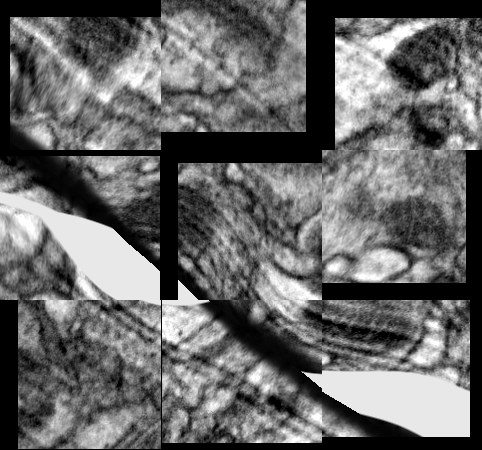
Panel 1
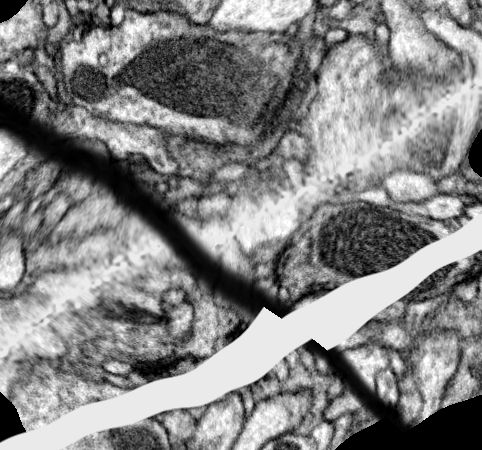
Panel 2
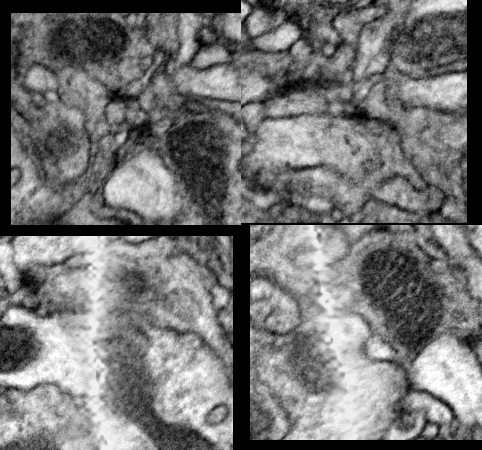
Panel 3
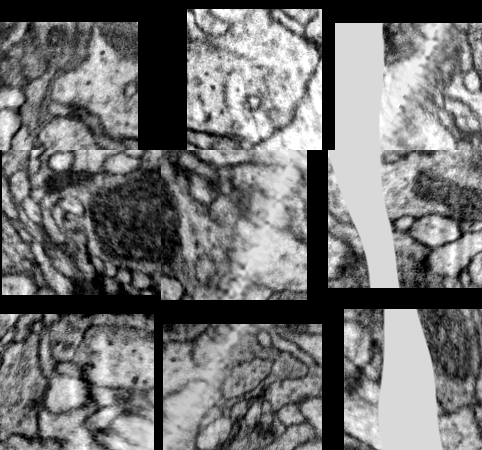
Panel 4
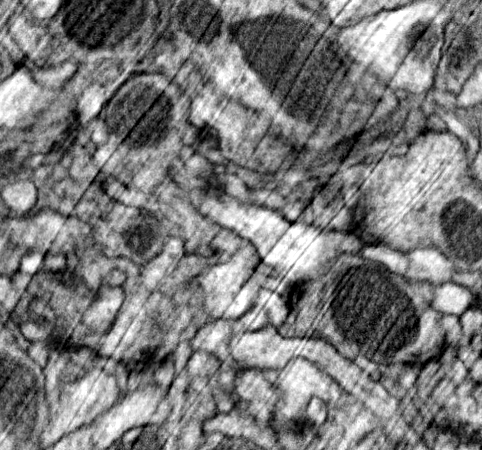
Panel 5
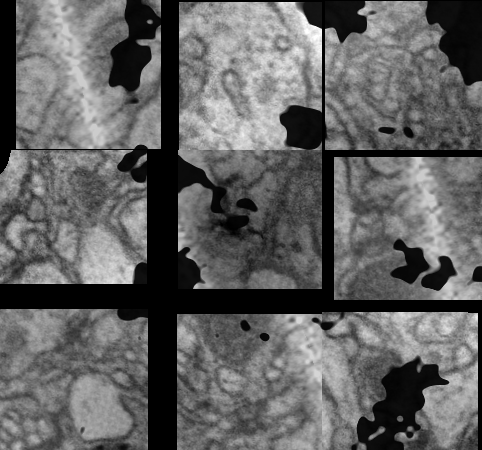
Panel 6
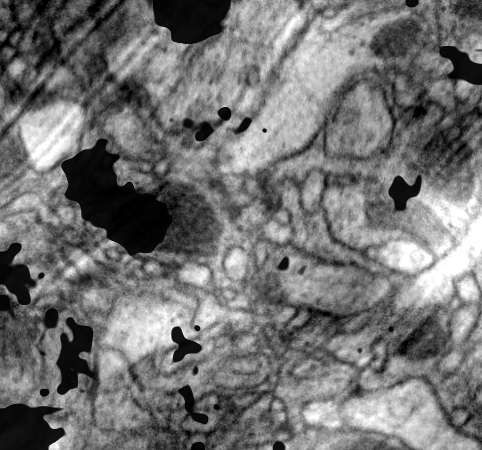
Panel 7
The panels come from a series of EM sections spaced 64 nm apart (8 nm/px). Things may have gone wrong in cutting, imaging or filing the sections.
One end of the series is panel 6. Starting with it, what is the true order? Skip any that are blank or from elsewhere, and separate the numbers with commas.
6, 7, 4, 1, 3, 5, 2

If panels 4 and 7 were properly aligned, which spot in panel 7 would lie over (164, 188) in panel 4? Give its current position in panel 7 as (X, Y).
(200, 198)

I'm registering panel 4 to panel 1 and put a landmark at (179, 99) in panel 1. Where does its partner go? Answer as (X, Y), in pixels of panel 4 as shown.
(204, 137)

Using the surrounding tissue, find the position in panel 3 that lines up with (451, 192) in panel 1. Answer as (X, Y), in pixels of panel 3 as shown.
(282, 386)

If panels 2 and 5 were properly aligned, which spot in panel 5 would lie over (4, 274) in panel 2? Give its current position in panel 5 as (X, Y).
(16, 196)

